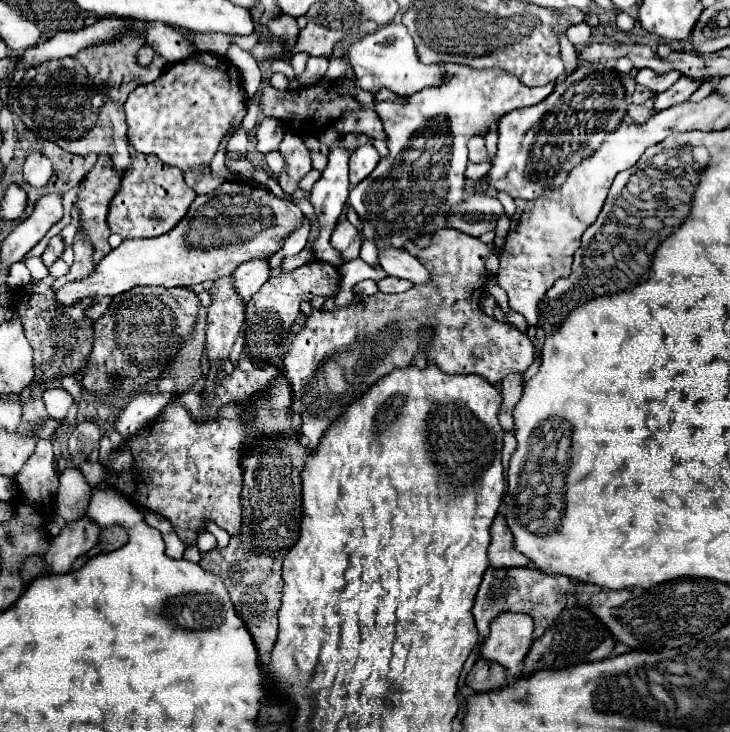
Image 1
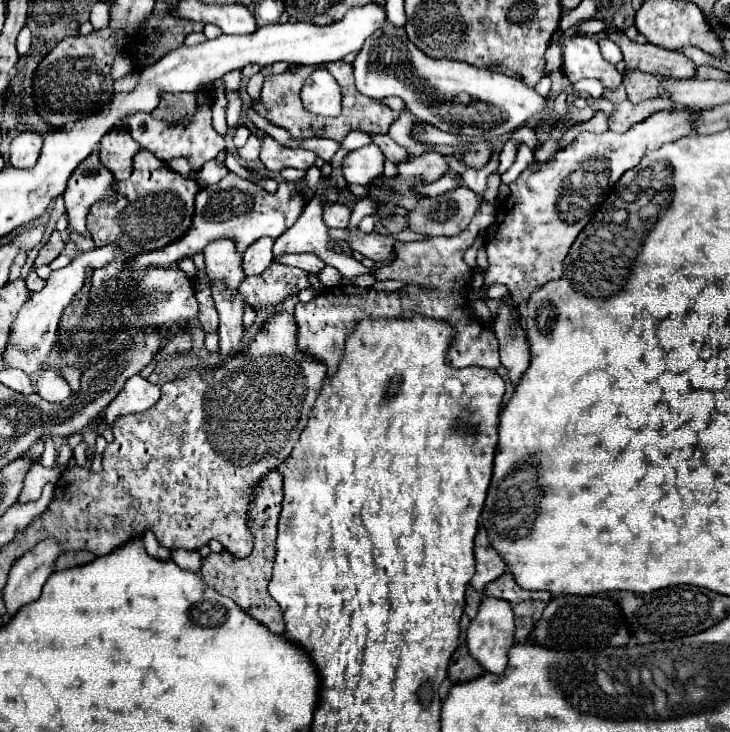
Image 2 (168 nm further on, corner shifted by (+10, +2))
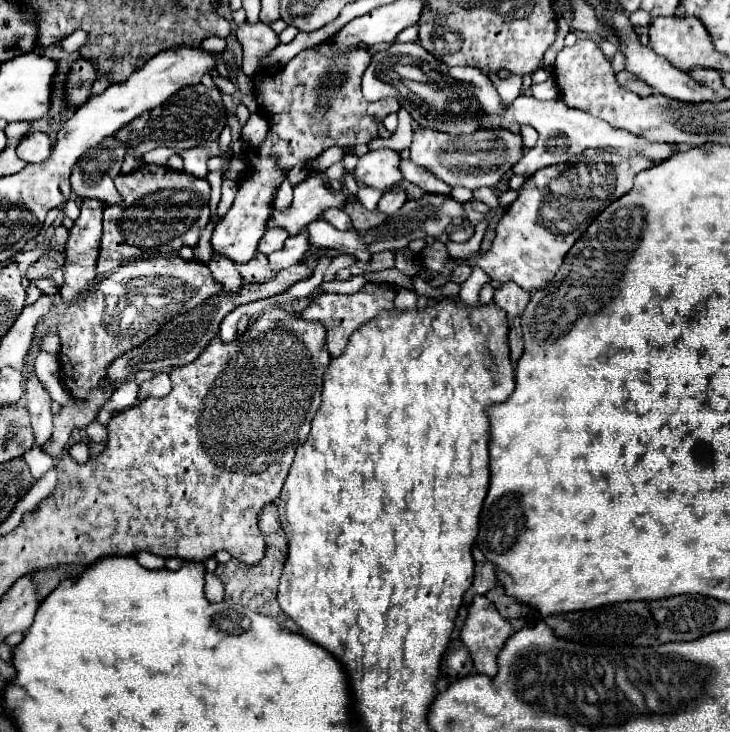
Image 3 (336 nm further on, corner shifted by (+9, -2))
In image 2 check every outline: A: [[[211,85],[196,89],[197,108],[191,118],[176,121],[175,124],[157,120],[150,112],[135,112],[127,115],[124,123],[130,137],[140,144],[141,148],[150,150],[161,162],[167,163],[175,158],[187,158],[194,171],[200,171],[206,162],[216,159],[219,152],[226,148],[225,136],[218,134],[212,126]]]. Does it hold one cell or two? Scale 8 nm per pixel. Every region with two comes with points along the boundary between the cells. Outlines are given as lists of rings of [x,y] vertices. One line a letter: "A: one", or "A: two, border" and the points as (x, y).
A: one

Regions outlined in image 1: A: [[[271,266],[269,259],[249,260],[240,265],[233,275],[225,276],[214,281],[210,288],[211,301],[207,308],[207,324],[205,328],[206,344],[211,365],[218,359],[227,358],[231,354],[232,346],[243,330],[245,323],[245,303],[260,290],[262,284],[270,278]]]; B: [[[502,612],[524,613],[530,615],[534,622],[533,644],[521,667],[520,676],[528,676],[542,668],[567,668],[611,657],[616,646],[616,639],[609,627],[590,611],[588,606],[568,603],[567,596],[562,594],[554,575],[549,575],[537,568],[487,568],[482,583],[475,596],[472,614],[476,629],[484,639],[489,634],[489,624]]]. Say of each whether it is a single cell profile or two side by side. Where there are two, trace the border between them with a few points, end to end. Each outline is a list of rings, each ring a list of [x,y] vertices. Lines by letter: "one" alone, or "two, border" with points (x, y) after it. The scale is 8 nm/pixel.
A: two, border (233, 275), (233, 285), (245, 302)
B: two, border (568, 603), (542, 634), (533, 641)

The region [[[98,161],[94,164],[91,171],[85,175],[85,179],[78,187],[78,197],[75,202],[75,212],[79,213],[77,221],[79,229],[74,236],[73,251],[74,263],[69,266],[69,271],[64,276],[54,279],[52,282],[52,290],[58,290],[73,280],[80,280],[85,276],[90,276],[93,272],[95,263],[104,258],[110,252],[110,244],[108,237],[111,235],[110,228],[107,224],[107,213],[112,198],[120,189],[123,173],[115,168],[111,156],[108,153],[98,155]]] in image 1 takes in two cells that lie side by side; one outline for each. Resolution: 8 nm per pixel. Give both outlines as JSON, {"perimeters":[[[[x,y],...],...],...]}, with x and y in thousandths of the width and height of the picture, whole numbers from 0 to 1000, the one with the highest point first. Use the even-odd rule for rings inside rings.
{"perimeters":[[[[148,209],[134,212],[134,220],[129,224],[125,234],[116,239],[116,245],[107,255],[107,269],[103,276],[103,290],[108,291],[105,302],[108,313],[121,321],[121,327],[126,329],[129,339],[127,358],[133,359],[138,352],[142,352],[151,344],[151,333],[148,324],[152,321],[151,311],[147,306],[147,291],[153,270],[164,258],[168,236],[158,230],[152,213]]],[[[111,313],[101,322],[100,343],[101,359],[95,363],[95,370],[88,377],[74,381],[71,385],[71,396],[79,396],[100,383],[110,383],[116,377],[123,377],[127,372],[130,359],[127,358],[129,339],[126,329],[121,327],[121,321]]]]}

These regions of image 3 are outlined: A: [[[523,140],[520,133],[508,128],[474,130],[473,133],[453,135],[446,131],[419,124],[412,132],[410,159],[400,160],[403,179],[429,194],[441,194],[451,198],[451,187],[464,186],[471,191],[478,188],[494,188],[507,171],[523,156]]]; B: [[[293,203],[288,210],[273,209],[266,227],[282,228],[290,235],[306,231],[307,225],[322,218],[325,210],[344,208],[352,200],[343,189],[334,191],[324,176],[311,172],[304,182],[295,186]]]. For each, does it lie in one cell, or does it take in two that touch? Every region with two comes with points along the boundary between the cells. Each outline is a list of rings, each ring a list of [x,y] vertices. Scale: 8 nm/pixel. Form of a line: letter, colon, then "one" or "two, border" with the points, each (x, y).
A: two, border (410, 159), (428, 169), (451, 186)
B: one

